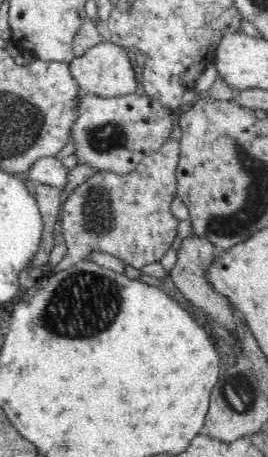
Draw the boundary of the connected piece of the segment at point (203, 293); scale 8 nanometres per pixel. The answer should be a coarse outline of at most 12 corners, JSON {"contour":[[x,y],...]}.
{"contour":[[188,236],[170,276],[211,330],[234,334],[233,306],[206,270],[216,248]]}

